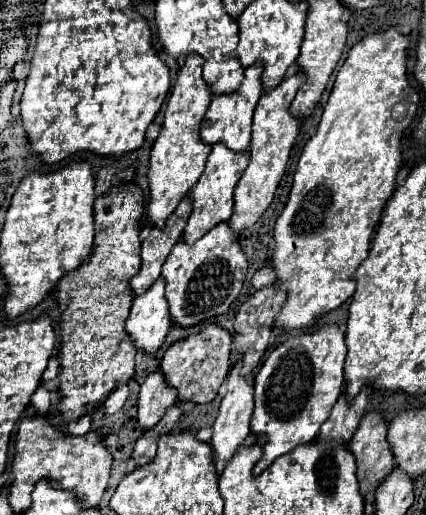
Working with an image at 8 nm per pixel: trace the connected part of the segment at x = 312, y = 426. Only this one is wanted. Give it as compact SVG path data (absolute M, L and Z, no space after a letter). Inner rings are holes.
M324 325L316 331L290 335L284 343L274 347L256 373L252 431L264 437L264 455L254 467L254 475L262 473L276 457L288 453L296 445L316 439L320 425L342 393L344 381L344 333L338 325Z

